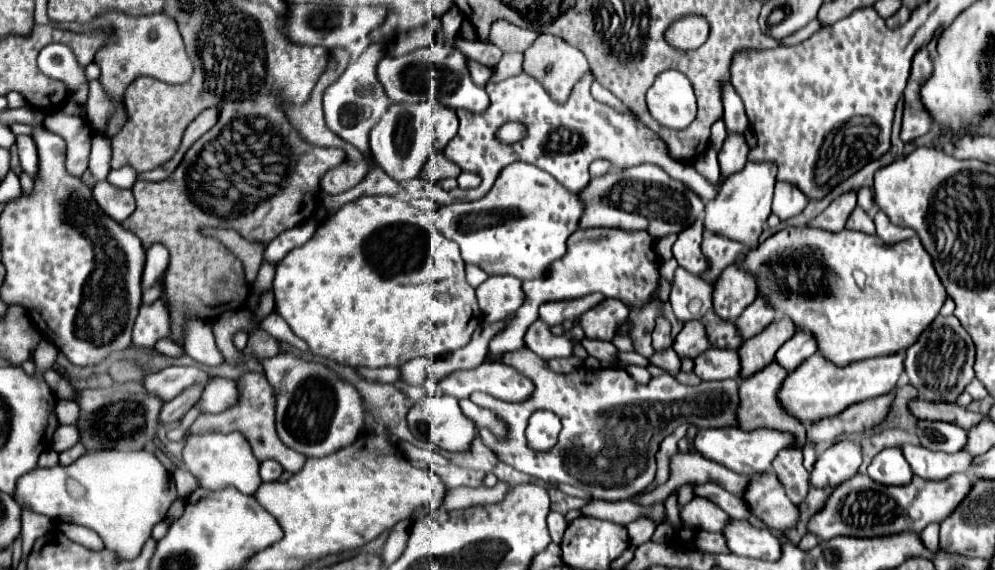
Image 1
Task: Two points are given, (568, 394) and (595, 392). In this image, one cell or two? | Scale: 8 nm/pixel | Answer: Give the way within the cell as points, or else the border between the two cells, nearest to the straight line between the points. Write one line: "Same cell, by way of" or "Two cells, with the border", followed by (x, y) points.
Same cell, by way of (582, 403)

